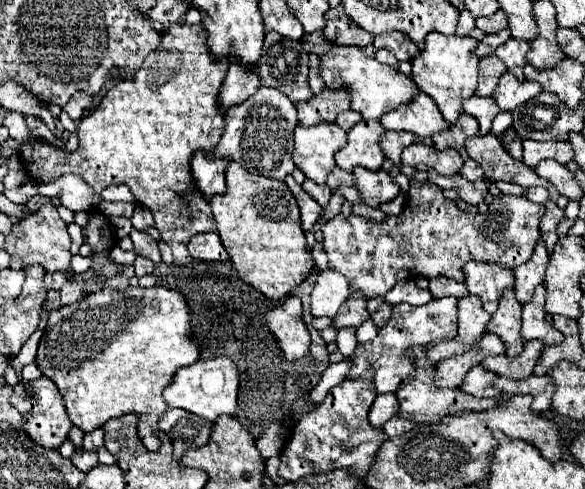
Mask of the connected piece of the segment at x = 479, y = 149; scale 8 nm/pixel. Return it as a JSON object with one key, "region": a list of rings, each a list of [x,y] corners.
{"region":[[[493,133],[487,135],[477,135],[467,143],[467,153],[473,157],[485,171],[485,175],[491,181],[509,181],[517,183],[521,187],[544,186],[550,188],[551,199],[559,199],[559,191],[549,181],[542,179],[525,163],[513,159],[507,149],[499,143],[499,139]]]}

